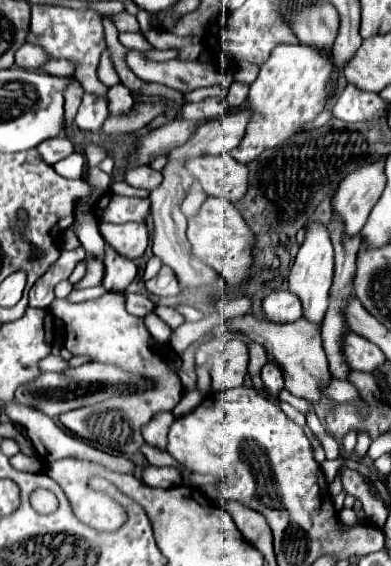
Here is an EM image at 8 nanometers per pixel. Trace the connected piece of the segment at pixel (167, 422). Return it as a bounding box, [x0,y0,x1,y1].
[143,413,175,451]

